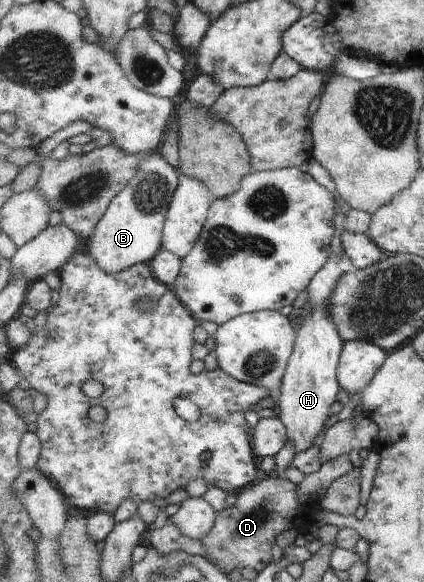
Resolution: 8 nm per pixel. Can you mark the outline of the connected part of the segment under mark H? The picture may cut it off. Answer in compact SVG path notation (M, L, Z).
M330 255L324 268L318 272L308 291L308 302L304 308L294 312L298 317L303 318L301 327L296 331L295 347L289 360L287 371L283 378L283 391L279 400L279 418L287 425L289 440L293 441L297 452L306 452L308 448L317 445L326 430L326 422L332 412L332 404L339 398L341 386L337 376L339 362L343 354L343 338L340 336L338 325L335 324L335 317L331 316L331 300L334 298L336 283L346 275L342 270L342 258Z

